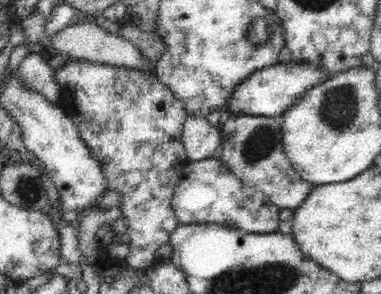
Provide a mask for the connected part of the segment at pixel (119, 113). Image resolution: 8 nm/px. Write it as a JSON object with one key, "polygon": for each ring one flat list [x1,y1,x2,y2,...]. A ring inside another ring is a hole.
{"polygon":[[68,59,56,69,53,80,61,94,57,104,74,121,86,149,100,163,107,190,121,194,117,207,121,216,128,220,125,233,129,244,129,253,125,257,128,266,141,271,148,269,157,263,156,250,169,242,170,235,179,225,171,200,182,170,190,161,182,143,183,124,187,117,182,101,155,75,105,63]]}

